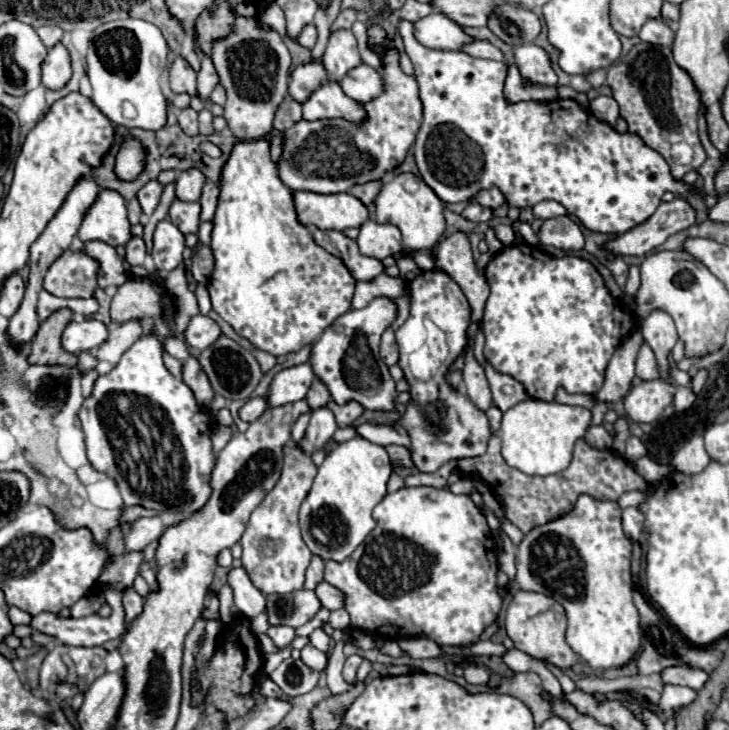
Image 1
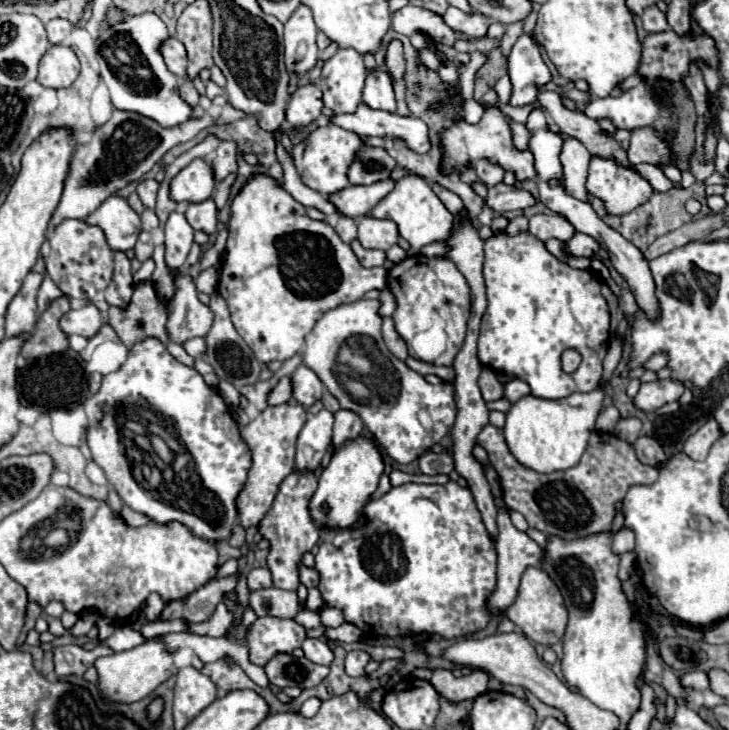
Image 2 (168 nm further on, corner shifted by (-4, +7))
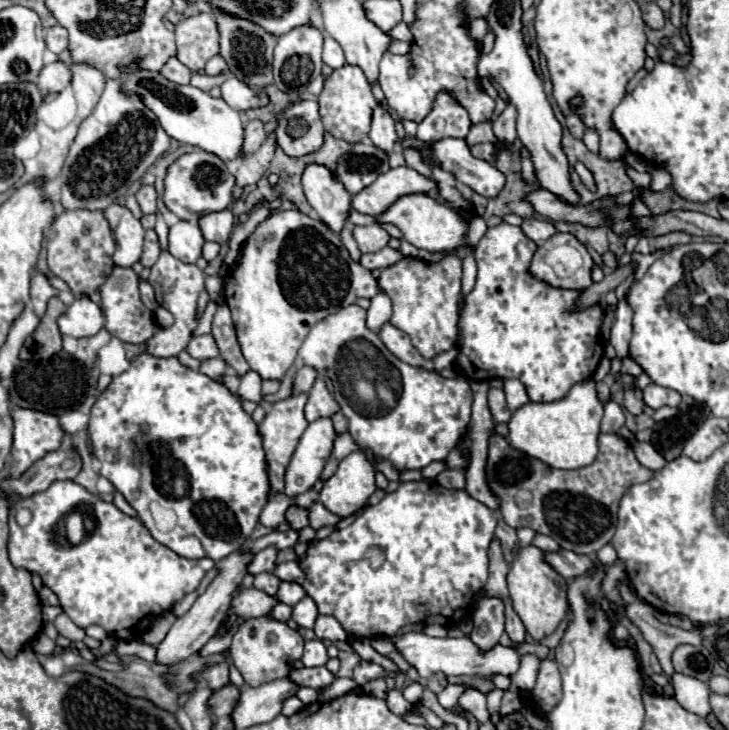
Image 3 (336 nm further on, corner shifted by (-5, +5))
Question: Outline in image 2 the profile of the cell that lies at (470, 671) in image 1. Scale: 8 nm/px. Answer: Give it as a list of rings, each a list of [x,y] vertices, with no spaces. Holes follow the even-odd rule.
[[[435,670],[433,672],[433,678],[429,680],[435,690],[449,698],[451,702],[459,702],[459,700],[465,700],[465,698],[475,698],[479,694],[485,694],[487,692],[487,672],[483,670],[471,670],[471,674],[467,676],[461,676],[461,678],[455,678],[451,674],[451,670]]]

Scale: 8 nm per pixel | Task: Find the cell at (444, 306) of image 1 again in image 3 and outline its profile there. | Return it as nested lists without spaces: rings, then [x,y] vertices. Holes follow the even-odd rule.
[[[444,256],[440,262],[424,262],[420,258],[402,258],[384,268],[378,286],[394,304],[390,324],[404,330],[416,350],[426,358],[450,350],[458,340],[458,298],[462,292],[462,260],[458,256]]]

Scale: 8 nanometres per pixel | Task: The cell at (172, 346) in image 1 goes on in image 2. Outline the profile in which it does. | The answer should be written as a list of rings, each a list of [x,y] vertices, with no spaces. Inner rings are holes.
[[[191,338],[191,340],[183,342],[183,348],[185,348],[185,352],[189,356],[197,358],[197,356],[201,356],[205,352],[205,338]]]

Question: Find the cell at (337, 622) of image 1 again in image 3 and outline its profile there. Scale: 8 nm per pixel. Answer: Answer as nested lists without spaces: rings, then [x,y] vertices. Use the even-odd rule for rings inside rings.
[[[318,616],[314,624],[314,634],[318,640],[348,640],[344,628],[332,616]]]

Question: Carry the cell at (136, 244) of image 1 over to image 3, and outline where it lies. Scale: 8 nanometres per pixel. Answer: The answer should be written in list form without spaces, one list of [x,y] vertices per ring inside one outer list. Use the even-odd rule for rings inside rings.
[[[146,230],[146,242],[144,242],[144,252],[142,252],[140,264],[142,264],[144,268],[150,268],[150,266],[158,260],[158,254],[160,254],[158,236],[156,236],[154,230]]]

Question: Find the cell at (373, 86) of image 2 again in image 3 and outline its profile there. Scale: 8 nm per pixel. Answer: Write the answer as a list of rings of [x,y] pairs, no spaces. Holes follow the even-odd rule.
[[[378,106],[374,110],[372,128],[370,128],[370,140],[372,140],[372,144],[376,148],[384,150],[386,154],[390,154],[392,148],[394,148],[394,144],[398,142],[396,128],[394,128],[394,118],[382,106]]]

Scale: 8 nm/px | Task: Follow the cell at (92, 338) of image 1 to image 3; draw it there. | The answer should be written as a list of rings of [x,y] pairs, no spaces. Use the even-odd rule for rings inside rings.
[[[88,296],[76,298],[74,304],[58,318],[58,328],[66,336],[94,336],[104,326],[104,314]]]

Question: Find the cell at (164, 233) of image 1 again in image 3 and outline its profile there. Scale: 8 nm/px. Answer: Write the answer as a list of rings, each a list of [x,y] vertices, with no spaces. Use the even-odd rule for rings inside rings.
[[[180,220],[176,226],[170,228],[168,234],[168,250],[174,258],[182,262],[194,264],[202,256],[204,236],[198,226],[198,222],[192,220]]]

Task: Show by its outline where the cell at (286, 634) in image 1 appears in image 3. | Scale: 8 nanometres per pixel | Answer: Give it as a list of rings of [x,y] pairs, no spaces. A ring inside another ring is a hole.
[[[262,616],[262,618],[246,620],[238,628],[230,644],[230,654],[232,654],[234,666],[244,676],[246,684],[260,686],[264,682],[288,676],[292,664],[302,656],[302,648],[304,648],[304,638],[296,630],[288,628],[284,622]]]

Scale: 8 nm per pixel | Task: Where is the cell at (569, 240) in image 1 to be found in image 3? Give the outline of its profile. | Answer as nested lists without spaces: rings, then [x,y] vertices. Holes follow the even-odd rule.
[[[524,218],[524,222],[522,222],[520,228],[522,228],[524,234],[526,234],[530,240],[534,240],[536,244],[542,244],[542,242],[546,242],[552,234],[556,234],[554,224],[552,224],[550,220],[544,220],[544,218]]]

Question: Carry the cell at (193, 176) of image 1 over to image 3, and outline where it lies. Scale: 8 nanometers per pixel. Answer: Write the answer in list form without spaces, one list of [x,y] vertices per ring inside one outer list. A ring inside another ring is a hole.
[[[194,148],[192,152],[182,154],[176,162],[168,166],[164,178],[164,204],[180,220],[196,220],[204,214],[230,208],[234,200],[234,190],[236,178],[228,172],[226,164],[216,154]]]

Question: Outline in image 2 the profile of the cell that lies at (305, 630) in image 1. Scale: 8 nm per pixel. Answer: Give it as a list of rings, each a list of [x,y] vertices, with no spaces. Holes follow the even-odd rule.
[[[317,587],[308,590],[308,597],[306,601],[307,609],[313,612],[318,612],[319,607],[323,606],[321,593]]]

